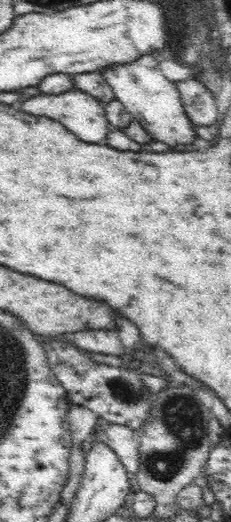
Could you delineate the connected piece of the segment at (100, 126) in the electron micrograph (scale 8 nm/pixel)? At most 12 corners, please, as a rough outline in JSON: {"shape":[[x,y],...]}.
{"shape":[[76,88],[18,104],[64,124],[82,141],[105,142],[106,104]]}

